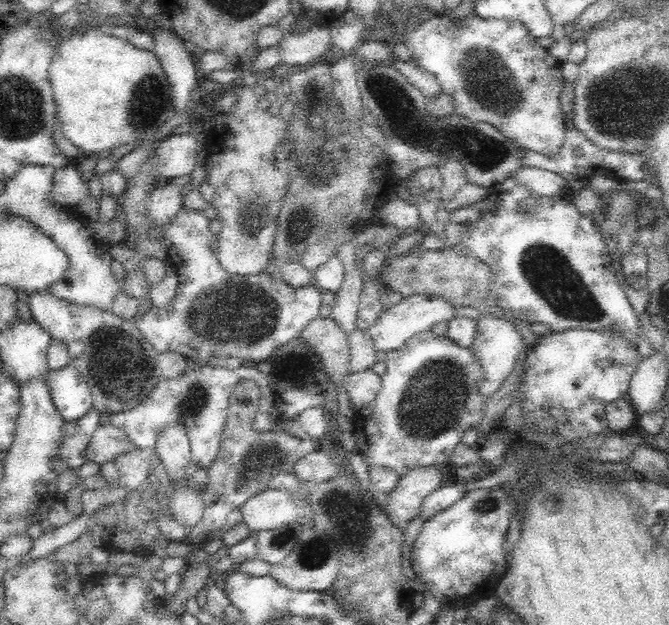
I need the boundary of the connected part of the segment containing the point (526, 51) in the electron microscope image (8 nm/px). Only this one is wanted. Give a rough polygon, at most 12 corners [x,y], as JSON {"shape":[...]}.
{"shape":[[448,12],[398,34],[521,150],[566,132],[563,61],[524,23]]}

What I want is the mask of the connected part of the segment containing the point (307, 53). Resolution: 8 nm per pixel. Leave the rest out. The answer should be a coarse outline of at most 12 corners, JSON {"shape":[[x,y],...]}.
{"shape":[[328,27],[288,32],[280,40],[283,64],[293,69],[332,48]]}

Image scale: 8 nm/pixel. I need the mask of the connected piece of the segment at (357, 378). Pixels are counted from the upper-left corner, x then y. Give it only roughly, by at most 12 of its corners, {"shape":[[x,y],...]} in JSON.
{"shape":[[372,368],[350,373],[343,391],[357,411],[378,395],[381,377]]}

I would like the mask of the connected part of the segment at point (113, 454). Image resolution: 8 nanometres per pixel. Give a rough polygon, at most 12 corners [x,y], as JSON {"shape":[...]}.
{"shape":[[107,422],[94,430],[85,453],[103,465],[136,449],[121,428]]}

